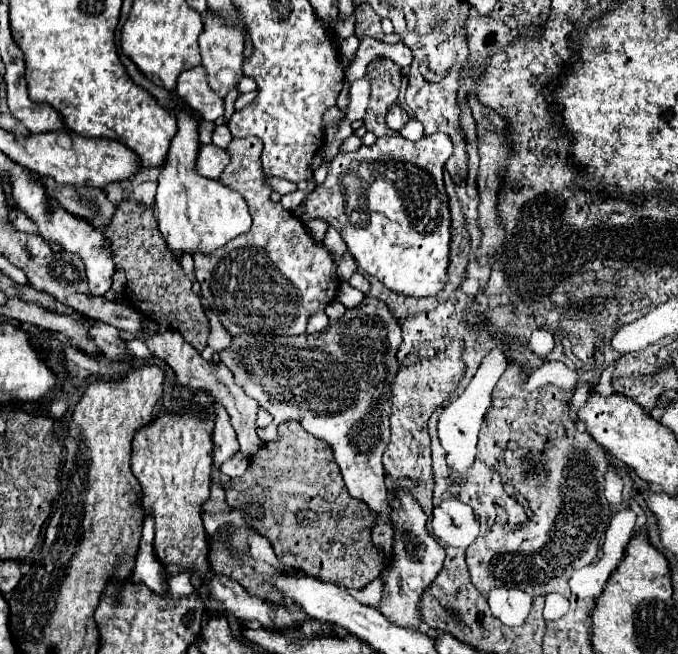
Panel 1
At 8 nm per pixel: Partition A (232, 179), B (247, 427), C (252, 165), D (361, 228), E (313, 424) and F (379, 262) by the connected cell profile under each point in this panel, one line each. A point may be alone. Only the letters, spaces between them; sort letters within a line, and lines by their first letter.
A C
B
D F
E

